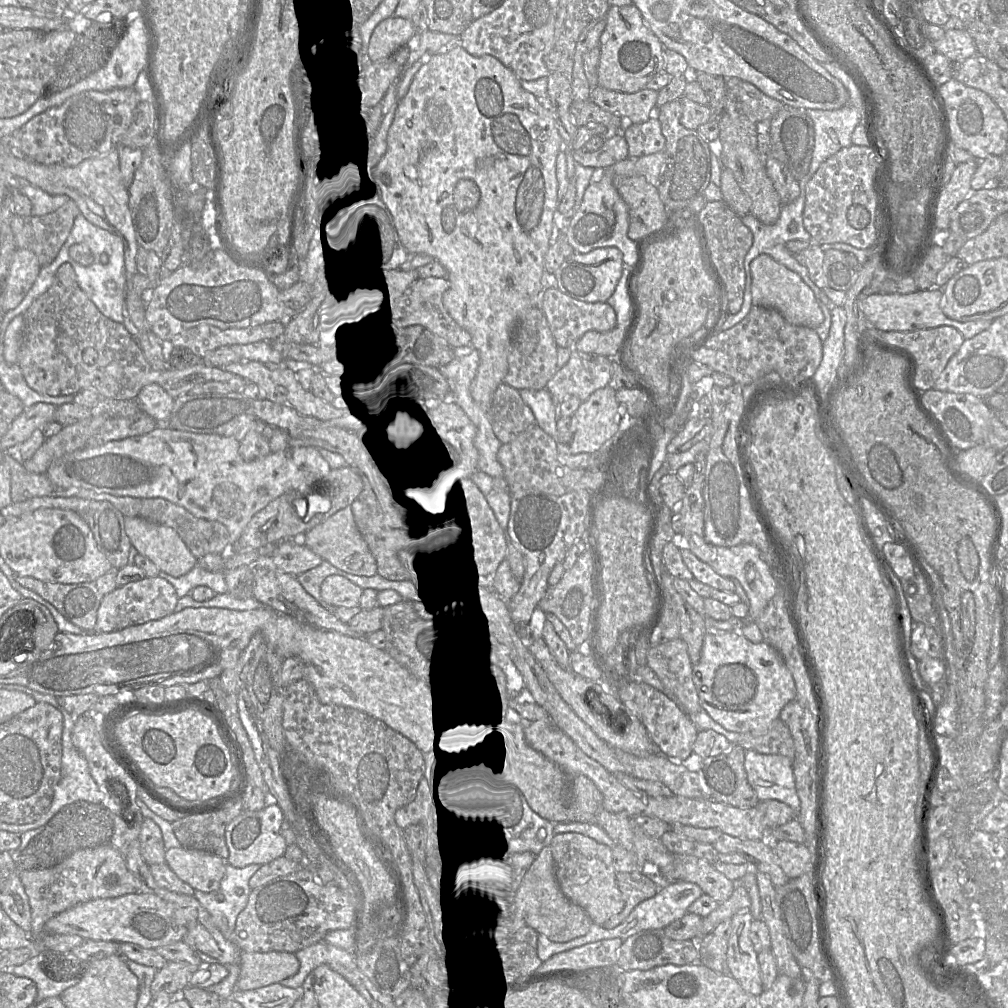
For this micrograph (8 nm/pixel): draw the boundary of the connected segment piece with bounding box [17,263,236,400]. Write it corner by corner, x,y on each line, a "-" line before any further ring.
63,263
51,287
23,314
24,333
17,364
30,388
49,396
95,389
102,398
133,400
146,385
160,385
174,399
208,381
227,382
236,375
199,362
182,369
155,370
123,323
103,315
77,282
74,268

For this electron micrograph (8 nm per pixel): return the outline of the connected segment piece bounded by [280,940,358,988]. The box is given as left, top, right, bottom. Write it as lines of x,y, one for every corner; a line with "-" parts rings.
324,940
303,948
294,953
300,963
298,972
280,983
289,988
302,987
312,970
322,964
327,964
352,985
352,971
358,968
355,957
355,951
358,950
355,947
353,950
354,952
344,950

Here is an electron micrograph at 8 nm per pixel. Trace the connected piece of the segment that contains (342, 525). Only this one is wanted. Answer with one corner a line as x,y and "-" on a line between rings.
352,505
337,511
307,532
304,535
304,543
340,570
351,569
363,576
374,576
378,574
376,559
356,525

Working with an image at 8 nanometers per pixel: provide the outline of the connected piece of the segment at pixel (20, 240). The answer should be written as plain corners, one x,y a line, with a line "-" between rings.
73,199
42,216
14,215
11,229
17,249
32,251
41,267
53,262
66,242
80,209

